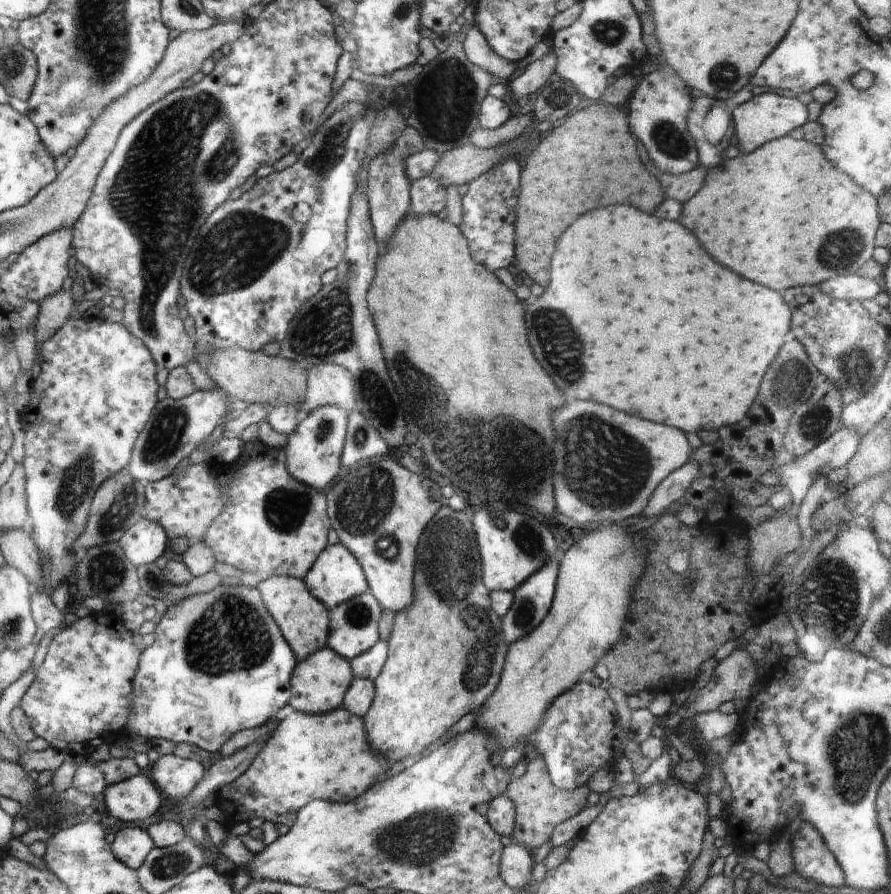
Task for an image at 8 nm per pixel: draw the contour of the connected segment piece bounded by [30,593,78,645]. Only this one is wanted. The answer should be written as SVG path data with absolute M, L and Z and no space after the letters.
M36 593L31 596L31 614L36 624L36 634L31 643L39 645L47 631L63 623L64 618L68 623L74 623L78 618L73 613L60 612L63 606L56 606L51 598L44 593Z

